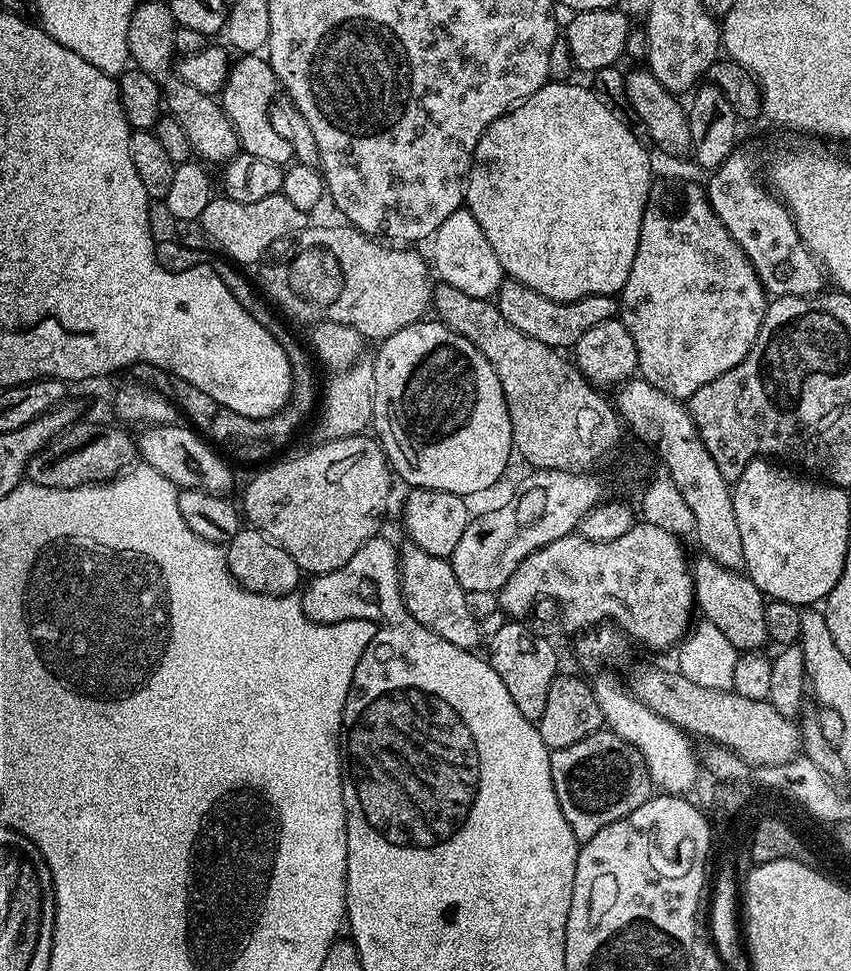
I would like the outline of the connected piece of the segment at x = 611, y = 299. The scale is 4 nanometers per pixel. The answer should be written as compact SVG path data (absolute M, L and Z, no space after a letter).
M511 278L502 281L500 289L496 291L494 303L515 329L557 350L575 349L578 338L582 338L586 330L598 326L598 322L614 320L618 316L616 296L594 294L574 302L554 302L546 298L546 294L538 294L538 290L530 290L530 286Z

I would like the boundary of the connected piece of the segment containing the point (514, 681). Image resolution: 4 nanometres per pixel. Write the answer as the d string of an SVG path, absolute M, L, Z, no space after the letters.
M524 622L504 623L508 624L502 625L489 640L487 637L486 648L488 644L488 652L486 651L486 659L489 666L494 670L494 674L498 674L498 678L502 678L502 682L506 685L506 691L509 692L511 700L514 701L514 706L518 706L522 718L539 722L546 710L546 698L550 694L550 682L554 682L554 678L558 675L556 648L546 637L539 636L532 628L527 628Z

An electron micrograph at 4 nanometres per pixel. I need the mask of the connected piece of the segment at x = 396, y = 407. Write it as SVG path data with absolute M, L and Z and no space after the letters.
M425 318L418 324L411 324L394 335L387 336L379 345L374 355L374 410L372 411L372 424L376 428L375 435L384 449L389 465L397 477L400 476L412 488L429 488L439 492L449 492L455 496L473 498L479 492L492 488L504 476L508 468L508 459L513 458L514 449L511 436L510 414L507 413L506 398L503 397L502 383L499 382L490 362L464 337L460 337L454 330L436 318Z

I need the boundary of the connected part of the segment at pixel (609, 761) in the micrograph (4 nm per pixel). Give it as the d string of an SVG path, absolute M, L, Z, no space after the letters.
M601 730L590 734L582 742L574 742L574 746L555 749L551 758L554 794L577 841L594 838L602 826L626 818L626 814L638 810L653 795L654 785L642 754L613 732Z

